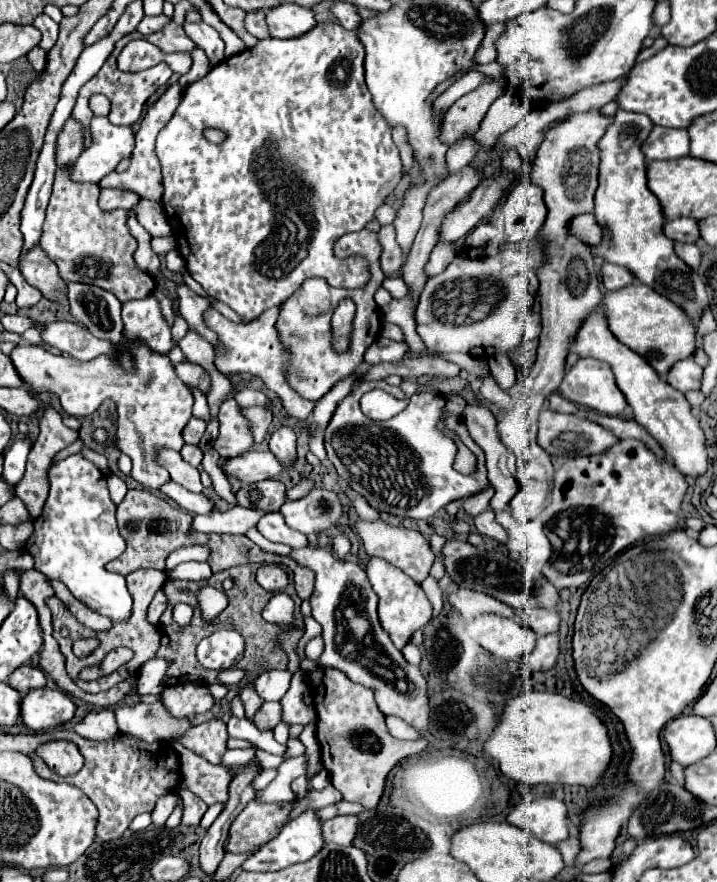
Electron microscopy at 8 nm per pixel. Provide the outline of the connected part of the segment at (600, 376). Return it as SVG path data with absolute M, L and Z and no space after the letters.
M581 358L567 368L557 392L569 402L587 406L599 414L617 416L627 406L609 364L595 358Z

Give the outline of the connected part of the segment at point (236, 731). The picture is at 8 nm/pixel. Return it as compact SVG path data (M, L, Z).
M231 716L229 722L227 722L227 730L229 730L229 736L233 738L245 738L245 740L251 740L253 744L261 744L263 740L263 732L257 730L257 726L245 718L237 718L237 716Z

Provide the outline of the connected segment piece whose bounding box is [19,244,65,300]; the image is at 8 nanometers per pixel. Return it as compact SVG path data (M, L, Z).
M39 244L33 252L29 252L29 256L19 258L19 270L29 284L43 292L45 298L65 300L65 282L57 274L57 266L49 260L49 256L41 252Z

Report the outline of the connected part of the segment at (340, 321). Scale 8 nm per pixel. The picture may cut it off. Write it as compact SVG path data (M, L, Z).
M343 300L335 314L333 314L333 334L335 334L335 340L333 340L333 346L343 352L345 348L349 348L349 330L351 330L351 320L355 316L355 304L351 300Z

